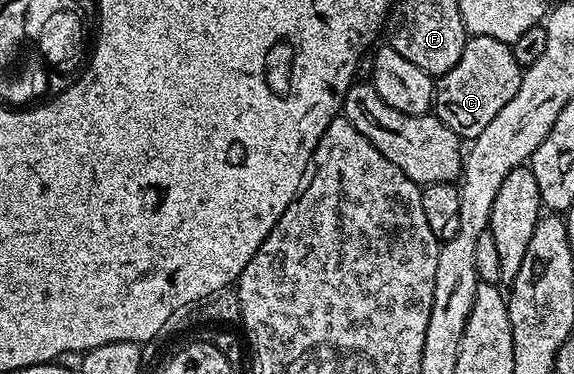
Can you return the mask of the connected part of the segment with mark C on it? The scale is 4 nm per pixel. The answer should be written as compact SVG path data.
M468 36L465 51L461 51L461 59L457 59L457 67L435 81L434 116L461 139L474 139L485 131L485 127L489 127L497 111L501 111L501 107L505 107L505 103L517 95L522 78L523 69L517 59L513 59L508 42Z

